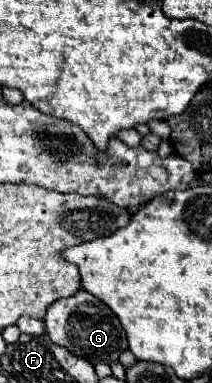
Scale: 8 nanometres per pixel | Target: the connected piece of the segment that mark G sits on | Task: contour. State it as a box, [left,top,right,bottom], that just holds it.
[44,290,128,364]

